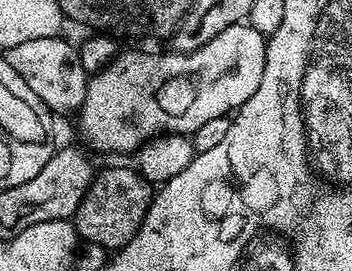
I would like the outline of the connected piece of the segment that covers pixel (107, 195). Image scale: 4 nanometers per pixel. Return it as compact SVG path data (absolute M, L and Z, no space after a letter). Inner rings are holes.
M114 166L100 170L85 192L72 217L72 223L85 242L96 243L105 250L114 252L140 230L141 222L152 203L153 193L153 185L133 167Z

